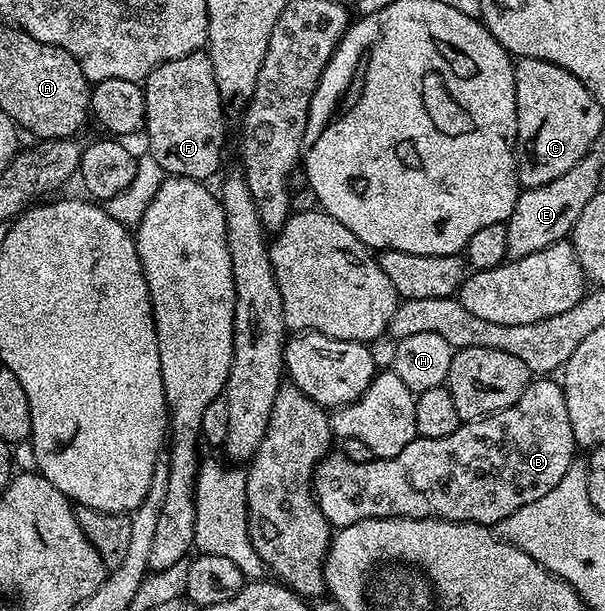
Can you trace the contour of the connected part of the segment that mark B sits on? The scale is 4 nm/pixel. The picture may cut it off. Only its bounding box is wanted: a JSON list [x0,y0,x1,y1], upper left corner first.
[312,376,578,528]

